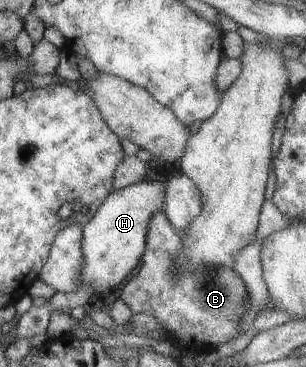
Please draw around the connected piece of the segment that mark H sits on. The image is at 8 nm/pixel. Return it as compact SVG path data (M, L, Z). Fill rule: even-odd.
M144 180L114 189L102 201L94 216L83 226L84 262L80 287L90 286L93 294L108 294L138 266L145 251L147 232L153 214L163 206L167 181Z

